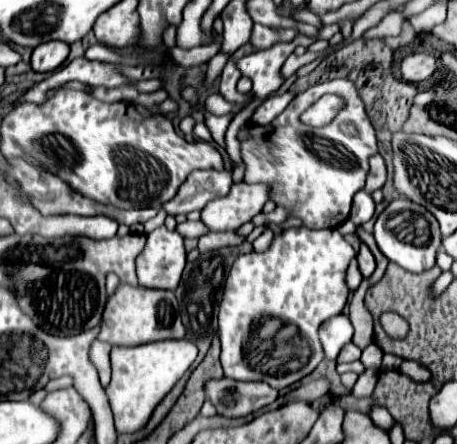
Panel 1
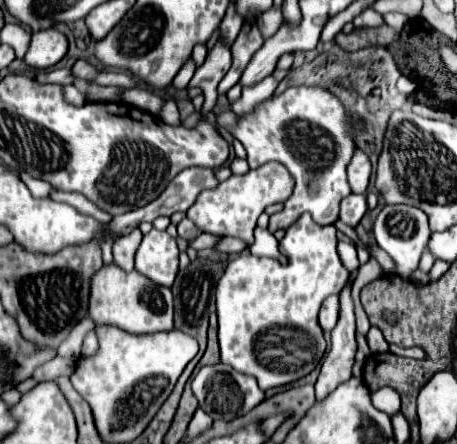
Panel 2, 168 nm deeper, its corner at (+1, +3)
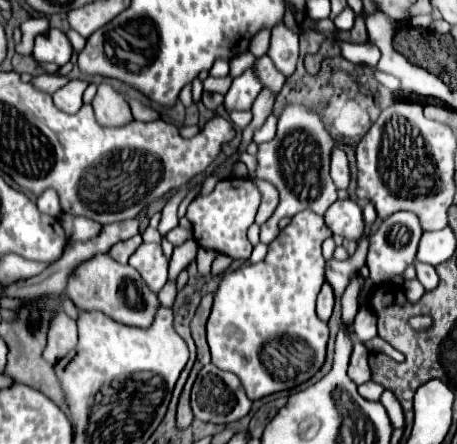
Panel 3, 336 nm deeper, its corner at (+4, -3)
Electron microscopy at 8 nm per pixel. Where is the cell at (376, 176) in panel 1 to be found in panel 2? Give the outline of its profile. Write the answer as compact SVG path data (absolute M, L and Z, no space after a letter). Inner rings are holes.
M356 150L354 158L352 158L350 166L348 166L348 182L350 182L354 194L366 194L370 174L372 174L370 158L362 150Z

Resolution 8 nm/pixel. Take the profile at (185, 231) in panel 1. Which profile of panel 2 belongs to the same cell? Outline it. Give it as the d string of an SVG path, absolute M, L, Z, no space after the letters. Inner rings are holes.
M184 218L184 220L178 224L178 236L184 238L184 240L188 240L188 242L196 240L200 234L202 234L202 230L200 230L196 224L192 224L192 220L188 220L188 218Z

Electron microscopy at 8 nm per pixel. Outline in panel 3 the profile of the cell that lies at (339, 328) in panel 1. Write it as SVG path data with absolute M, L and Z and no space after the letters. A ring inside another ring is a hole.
M325 282L323 288L321 288L321 292L319 292L319 298L317 298L317 314L319 314L319 318L323 318L327 322L331 318L333 304L335 304L335 296L333 296L331 284Z

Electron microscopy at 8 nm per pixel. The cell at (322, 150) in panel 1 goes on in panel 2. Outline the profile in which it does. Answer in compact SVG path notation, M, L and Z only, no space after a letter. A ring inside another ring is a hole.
M318 86L288 88L284 94L258 104L250 114L238 116L236 124L226 130L246 148L250 168L276 160L282 162L296 180L294 192L284 202L284 208L270 216L270 232L290 228L304 212L310 212L314 222L322 226L338 220L340 202L352 192L346 168L356 150L354 132L364 132L364 122L350 112L344 112L338 96Z

